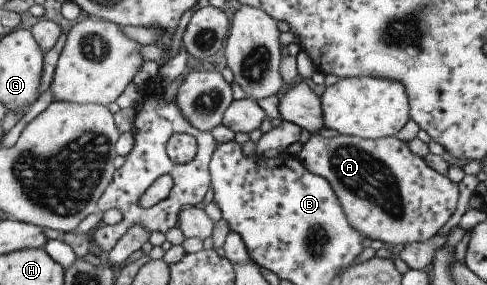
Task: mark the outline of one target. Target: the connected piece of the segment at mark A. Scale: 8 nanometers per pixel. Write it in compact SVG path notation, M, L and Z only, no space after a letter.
M310 134L308 140L301 146L296 158L310 173L326 179L328 185L330 185L332 191L334 191L338 203L340 203L348 225L350 225L352 229L356 229L356 231L362 235L362 238L368 237L368 239L372 239L372 241L378 239L378 241L390 243L390 245L405 245L418 241L428 241L428 239L430 239L434 233L438 233L438 229L440 230L440 227L450 219L450 215L452 215L456 207L456 199L458 199L457 184L448 180L447 176L440 175L440 173L434 171L432 167L428 167L421 157L414 155L414 153L408 149L406 142L402 142L394 136L380 137L378 139L362 139L362 137L346 134L334 135L334 137L322 137L318 134Z

